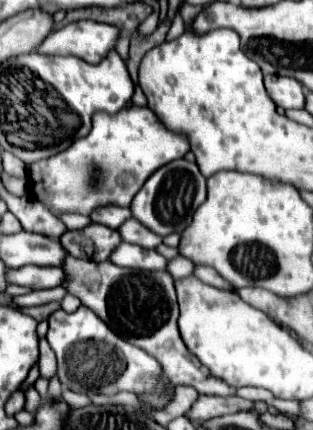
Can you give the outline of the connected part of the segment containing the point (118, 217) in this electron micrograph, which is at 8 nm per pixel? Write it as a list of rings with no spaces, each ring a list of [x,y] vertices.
[[[104,206],[96,210],[90,218],[96,224],[104,224],[108,228],[120,228],[128,218],[132,218],[132,212],[130,208],[122,208],[122,206]]]

